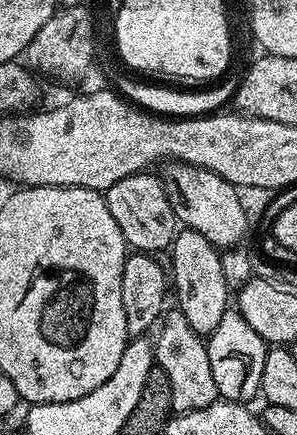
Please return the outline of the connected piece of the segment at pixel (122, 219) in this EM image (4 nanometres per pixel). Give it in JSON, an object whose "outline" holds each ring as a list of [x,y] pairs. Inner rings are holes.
{"outline":[[[145,171],[120,178],[120,182],[106,189],[104,195],[108,211],[112,218],[116,218],[116,226],[120,226],[120,234],[124,234],[127,245],[139,253],[159,254],[171,247],[176,233],[176,221],[172,202],[168,202],[168,194],[161,179],[157,175],[150,175],[149,171]]]}

